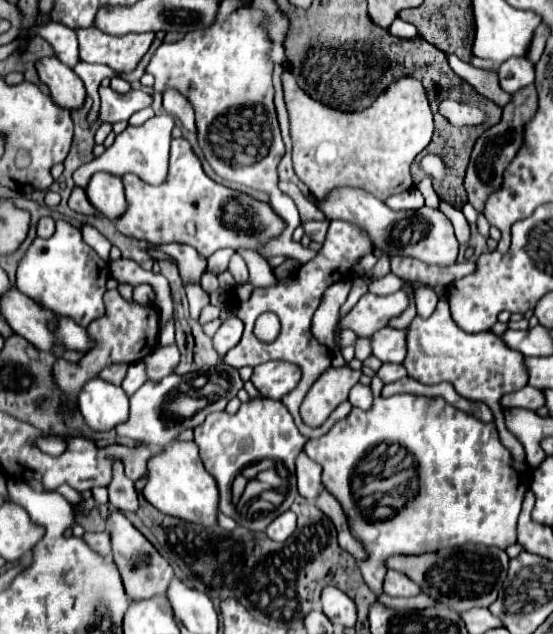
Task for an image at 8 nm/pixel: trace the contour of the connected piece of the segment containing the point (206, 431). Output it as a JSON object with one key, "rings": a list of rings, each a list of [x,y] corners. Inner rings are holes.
{"rings":[[[251,399],[249,403],[243,403],[235,415],[229,415],[225,411],[209,413],[207,419],[195,427],[195,443],[199,445],[199,457],[203,461],[203,467],[217,481],[219,511],[233,517],[237,525],[245,525],[251,531],[265,531],[265,527],[275,517],[275,511],[261,513],[257,521],[243,519],[231,503],[231,481],[237,477],[237,473],[241,473],[245,465],[251,465],[261,459],[279,459],[287,469],[295,467],[295,457],[299,455],[299,451],[303,451],[307,439],[295,427],[293,417],[285,409],[285,405],[281,401],[271,401],[271,399]]]}

